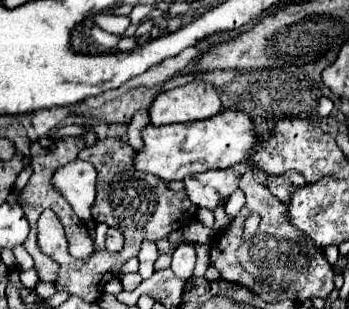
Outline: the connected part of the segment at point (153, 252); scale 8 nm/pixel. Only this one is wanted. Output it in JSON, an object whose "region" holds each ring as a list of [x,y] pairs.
{"region":[[[146,241],[146,245],[142,245],[142,249],[140,249],[138,259],[140,259],[140,275],[142,275],[144,279],[148,279],[148,277],[154,273],[154,261],[158,259],[156,243],[148,243],[148,241]]]}

